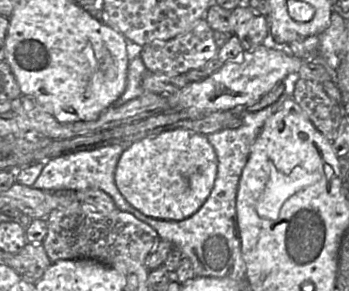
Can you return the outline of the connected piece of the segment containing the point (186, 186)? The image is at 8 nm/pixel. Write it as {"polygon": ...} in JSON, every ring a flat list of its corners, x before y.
{"polygon":[[186,128,164,131,125,147,115,170,115,184,142,214,160,220,184,220,209,197,217,175,217,155,206,135]]}

